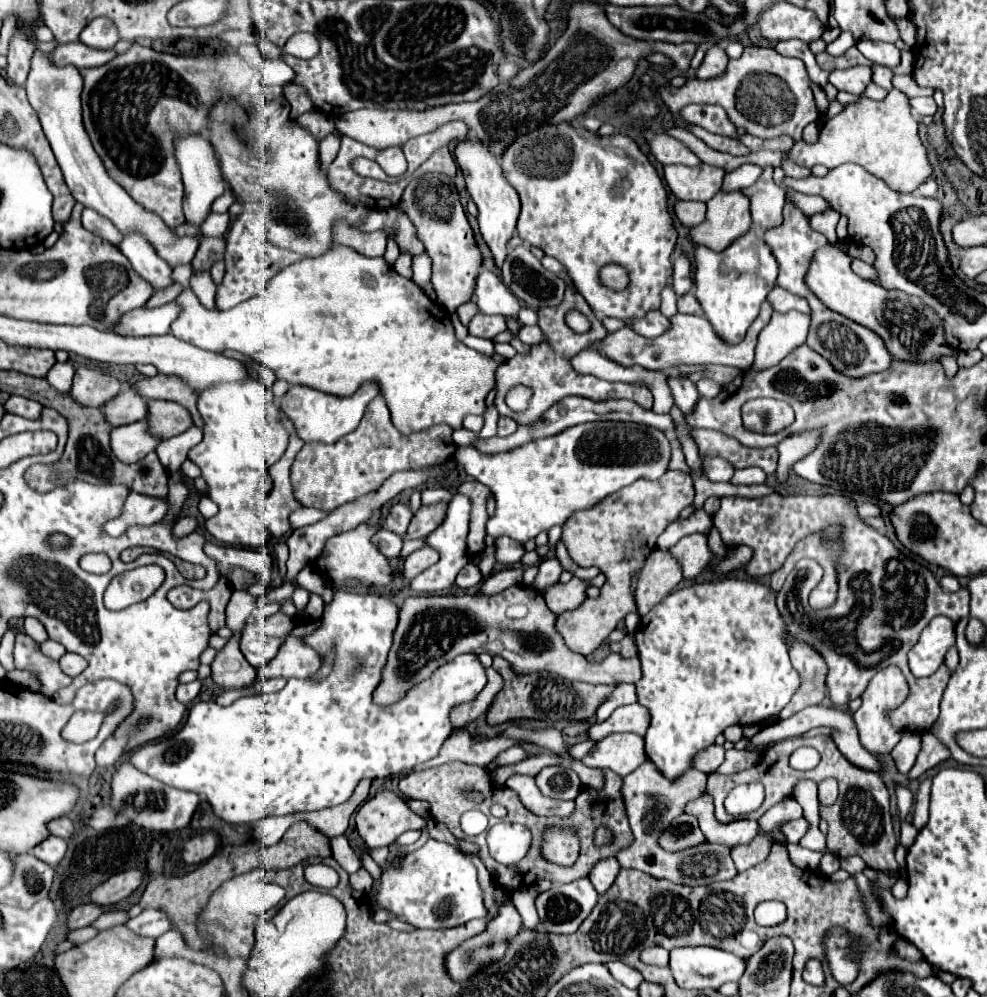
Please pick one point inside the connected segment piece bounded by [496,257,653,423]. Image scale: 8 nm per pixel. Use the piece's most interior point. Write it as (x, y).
(546, 369)

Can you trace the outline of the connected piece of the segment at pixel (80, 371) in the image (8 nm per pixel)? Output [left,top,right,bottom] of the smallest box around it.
[70,367,122,407]

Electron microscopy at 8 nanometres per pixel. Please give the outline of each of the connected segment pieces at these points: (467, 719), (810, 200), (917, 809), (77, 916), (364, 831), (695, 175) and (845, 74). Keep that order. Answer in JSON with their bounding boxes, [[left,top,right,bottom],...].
[[450,667,504,728],[788,191,830,215],[912,777,932,829],[68,903,104,929],[356,791,426,849],[664,163,724,201],[828,67,872,95]]

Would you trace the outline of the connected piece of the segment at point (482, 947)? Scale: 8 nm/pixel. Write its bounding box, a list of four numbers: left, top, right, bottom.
[446,889,522,981]

